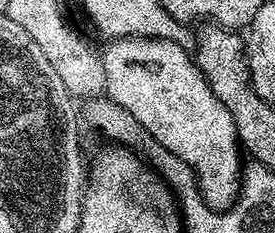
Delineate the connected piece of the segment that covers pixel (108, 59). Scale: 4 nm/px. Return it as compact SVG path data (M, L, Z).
M117 38L100 54L107 97L138 120L159 144L192 166L209 209L224 211L240 196L242 147L230 112L214 96L193 55L170 38Z

